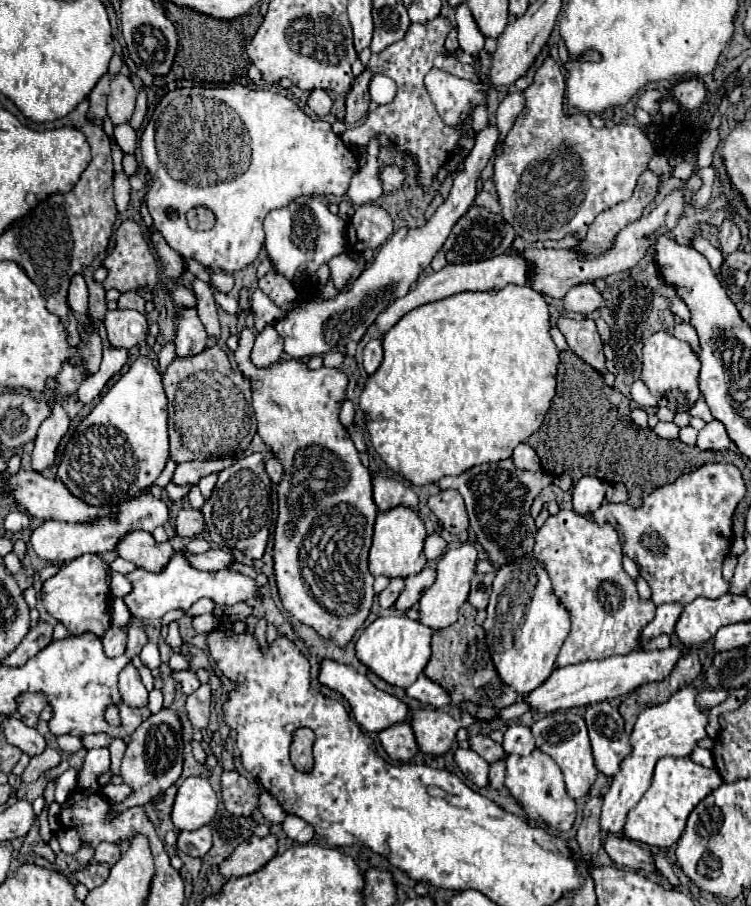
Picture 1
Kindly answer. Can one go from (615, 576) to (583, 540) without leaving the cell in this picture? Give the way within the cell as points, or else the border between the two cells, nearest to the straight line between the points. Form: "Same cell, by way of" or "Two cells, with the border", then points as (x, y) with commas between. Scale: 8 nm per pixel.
Same cell, by way of (612, 555), (587, 549)

